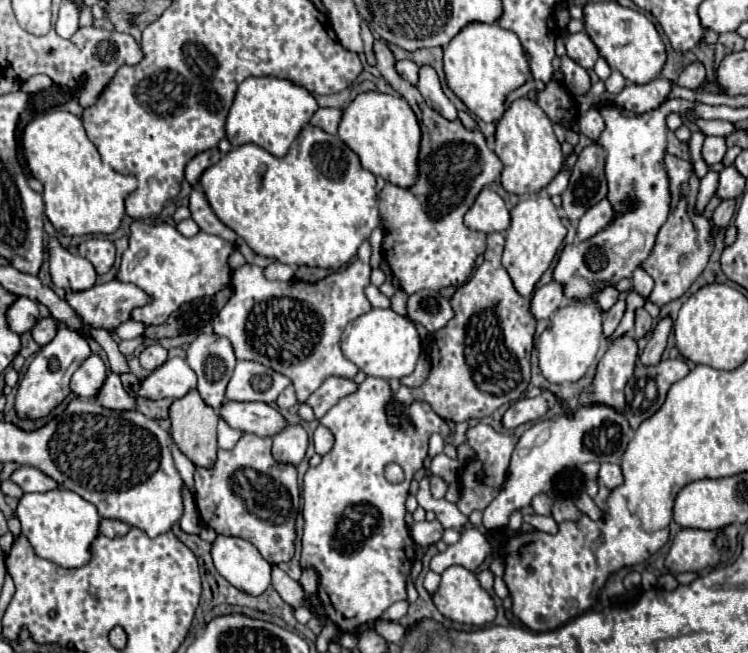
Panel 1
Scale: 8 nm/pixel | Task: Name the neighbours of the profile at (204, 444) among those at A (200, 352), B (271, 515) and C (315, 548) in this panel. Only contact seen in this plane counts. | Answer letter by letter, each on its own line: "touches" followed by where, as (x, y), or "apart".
A: touches (205, 402)
B: touches (214, 462)
C: apart

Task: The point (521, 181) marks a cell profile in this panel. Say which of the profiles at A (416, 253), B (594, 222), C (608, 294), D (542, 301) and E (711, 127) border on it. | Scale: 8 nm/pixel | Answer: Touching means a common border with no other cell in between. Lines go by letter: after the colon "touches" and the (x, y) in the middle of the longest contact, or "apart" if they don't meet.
A: touches (499, 160)
B: apart
C: apart
D: apart
E: apart

